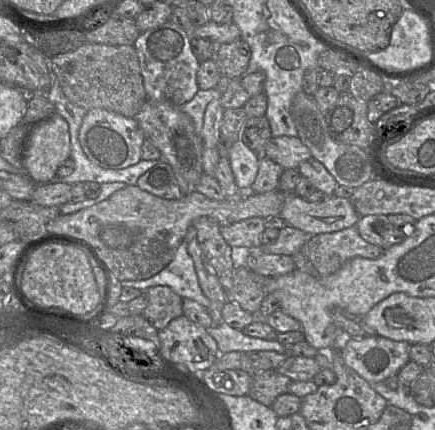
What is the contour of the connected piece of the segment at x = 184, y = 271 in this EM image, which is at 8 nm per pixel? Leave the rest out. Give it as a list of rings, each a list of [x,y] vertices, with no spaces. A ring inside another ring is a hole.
[[[192,224],[181,241],[174,258],[162,271],[145,280],[120,281],[122,288],[131,287],[147,291],[154,286],[167,286],[182,299],[196,301],[208,309],[209,300],[201,290],[193,260],[188,254],[188,244],[196,237],[196,229]]]

